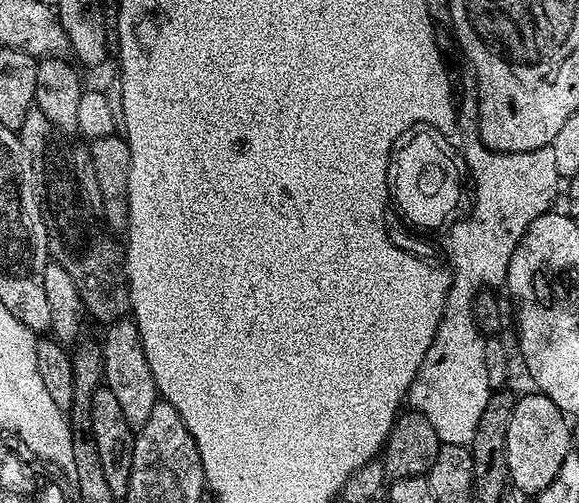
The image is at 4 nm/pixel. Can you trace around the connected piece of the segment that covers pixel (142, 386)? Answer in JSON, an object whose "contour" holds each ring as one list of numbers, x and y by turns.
{"contour":[[120,318,107,326,107,333,102,337,104,375,103,380,107,389,113,392,121,405,125,418,133,429,140,428,146,423,154,403,160,399,156,384,150,374,149,363,142,349,141,335,131,318]]}

